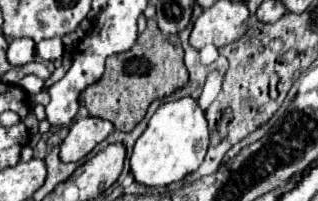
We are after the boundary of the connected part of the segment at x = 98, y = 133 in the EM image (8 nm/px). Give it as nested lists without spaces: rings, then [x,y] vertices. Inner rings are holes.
[[[81,118],[77,120],[67,138],[61,144],[61,160],[63,162],[77,162],[85,158],[101,140],[105,140],[113,132],[113,124],[103,118]]]

